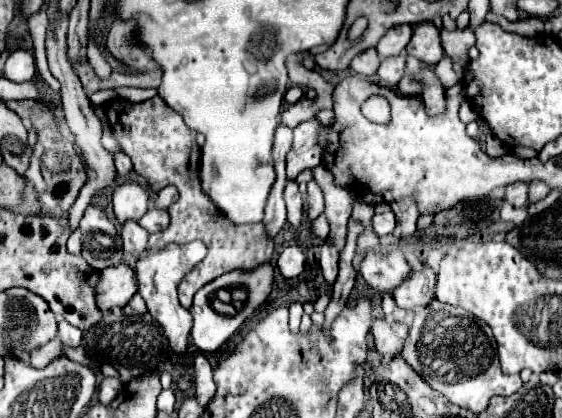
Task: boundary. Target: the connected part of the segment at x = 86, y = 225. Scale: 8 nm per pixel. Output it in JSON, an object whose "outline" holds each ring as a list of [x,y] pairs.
{"outline":[[[89,206],[79,222],[79,230],[81,230],[81,242],[87,244],[87,240],[91,240],[93,232],[103,232],[107,236],[111,236],[115,240],[115,244],[121,244],[121,238],[117,234],[117,228],[111,224],[111,220],[105,216],[105,212],[97,206]]]}

